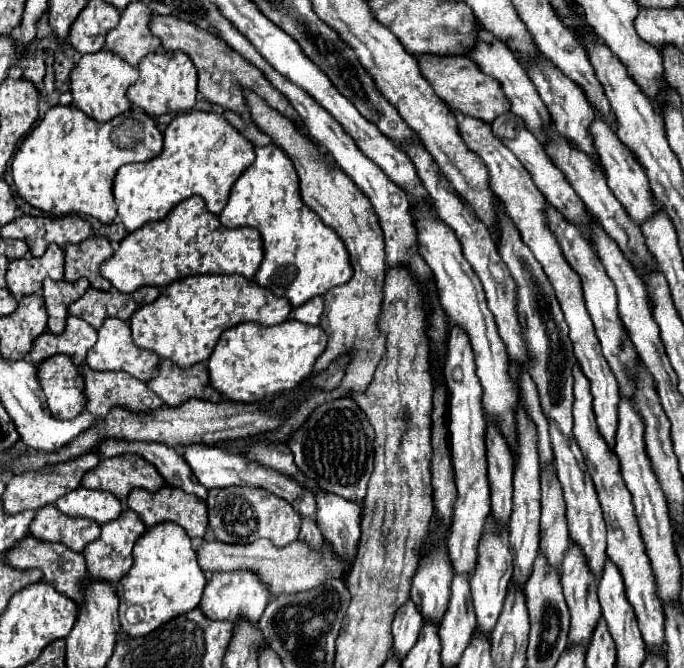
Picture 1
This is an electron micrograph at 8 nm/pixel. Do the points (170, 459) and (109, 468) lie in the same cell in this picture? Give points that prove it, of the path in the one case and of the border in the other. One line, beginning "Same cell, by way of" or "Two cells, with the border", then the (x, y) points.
Two cells, with the border (101, 457), (111, 458), (125, 453), (140, 455), (157, 468), (159, 475), (166, 484)

